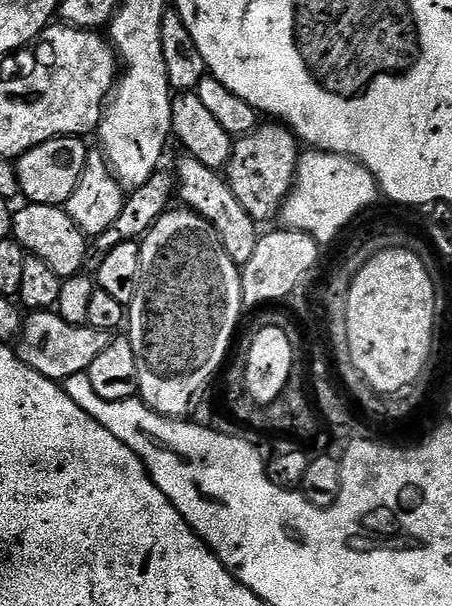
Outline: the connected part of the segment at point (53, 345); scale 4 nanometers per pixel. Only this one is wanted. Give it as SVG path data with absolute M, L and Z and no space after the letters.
M50 309L29 312L20 328L18 352L22 360L34 371L46 375L51 381L62 383L70 375L87 373L90 363L114 340L111 333L99 333L89 325L66 323L60 314Z

